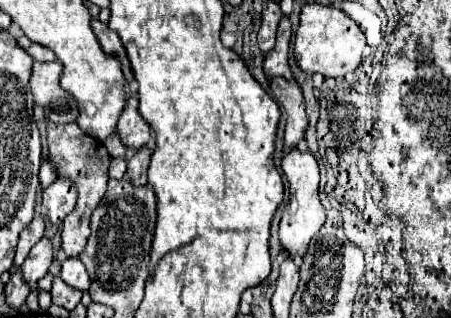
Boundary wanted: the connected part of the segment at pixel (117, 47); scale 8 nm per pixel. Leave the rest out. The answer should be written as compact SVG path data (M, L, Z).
M92 19L92 29L102 45L102 49L108 53L108 55L114 55L120 63L122 63L122 69L124 69L124 77L128 83L134 83L134 73L132 73L132 67L130 67L130 61L128 61L128 55L126 55L126 49L118 37L116 31L112 31L106 23L98 21L98 19Z

